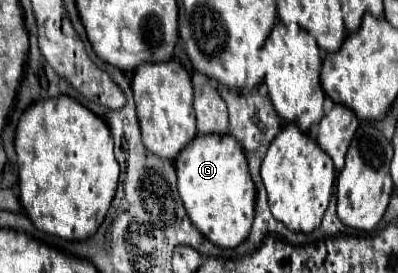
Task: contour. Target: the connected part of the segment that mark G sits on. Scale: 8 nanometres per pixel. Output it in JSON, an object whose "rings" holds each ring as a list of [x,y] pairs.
{"rings":[[[198,135],[176,157],[178,191],[184,209],[198,231],[222,249],[238,247],[254,221],[256,187],[248,173],[244,149],[232,135]]]}

